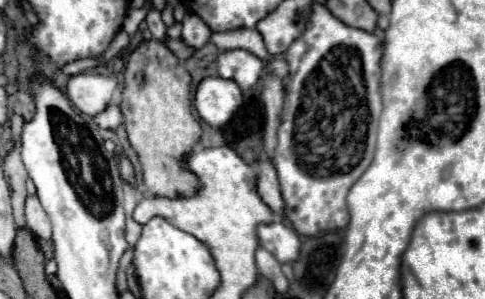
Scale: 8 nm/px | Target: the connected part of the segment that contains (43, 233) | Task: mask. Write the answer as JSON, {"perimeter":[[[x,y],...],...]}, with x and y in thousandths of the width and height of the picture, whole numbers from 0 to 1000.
{"perimeter":[[[60,659],[56,686],[52,686],[52,726],[56,726],[56,766],[68,793],[89,799],[97,813],[105,813],[105,739],[97,726],[97,712],[89,706],[85,679],[76,659]]]}

